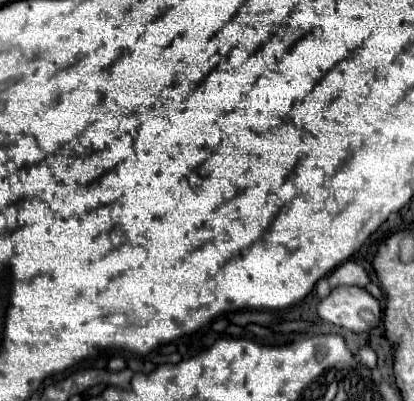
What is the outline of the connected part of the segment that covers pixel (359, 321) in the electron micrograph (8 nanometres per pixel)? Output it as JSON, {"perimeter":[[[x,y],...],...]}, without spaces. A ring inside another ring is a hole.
{"perimeter":[[[336,287],[332,293],[320,301],[318,315],[338,327],[352,333],[372,331],[380,319],[382,309],[376,297],[360,287]]]}

